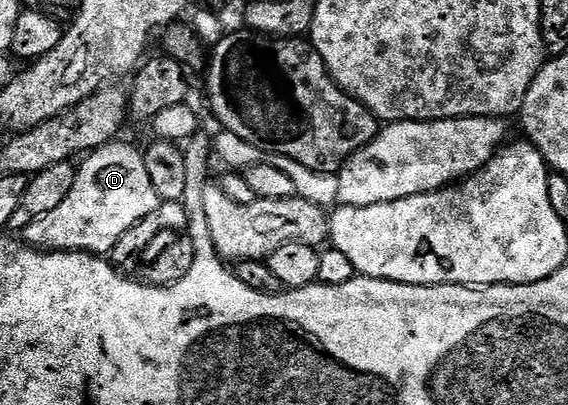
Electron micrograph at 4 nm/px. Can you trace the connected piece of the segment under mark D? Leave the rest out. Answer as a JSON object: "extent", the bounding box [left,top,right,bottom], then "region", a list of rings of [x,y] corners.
{"extent":[22,143,161,254],"region":[[[109,143],[90,153],[82,161],[84,164],[78,165],[69,198],[65,198],[57,210],[23,229],[22,239],[30,247],[48,252],[111,254],[125,230],[133,230],[141,218],[159,208],[161,201],[149,178],[149,170],[145,170],[143,152],[131,144],[119,143]]]}

